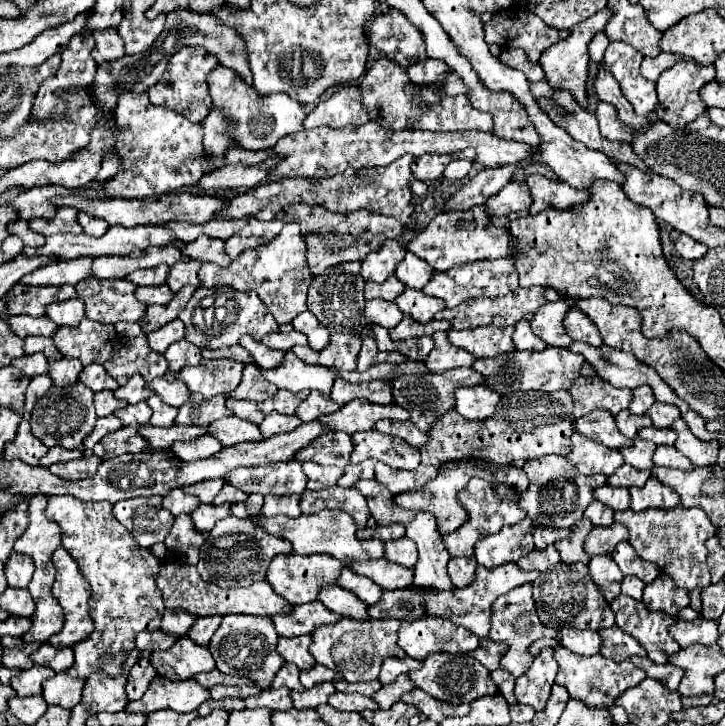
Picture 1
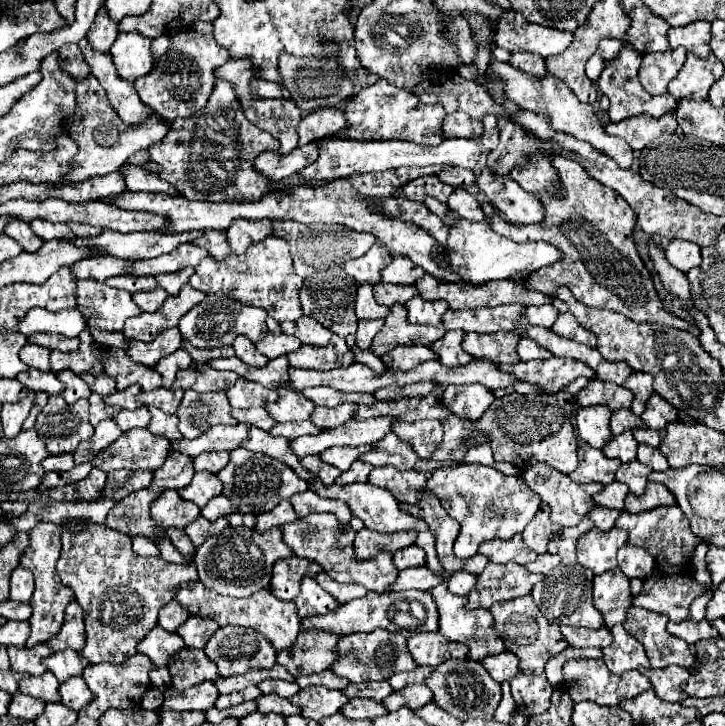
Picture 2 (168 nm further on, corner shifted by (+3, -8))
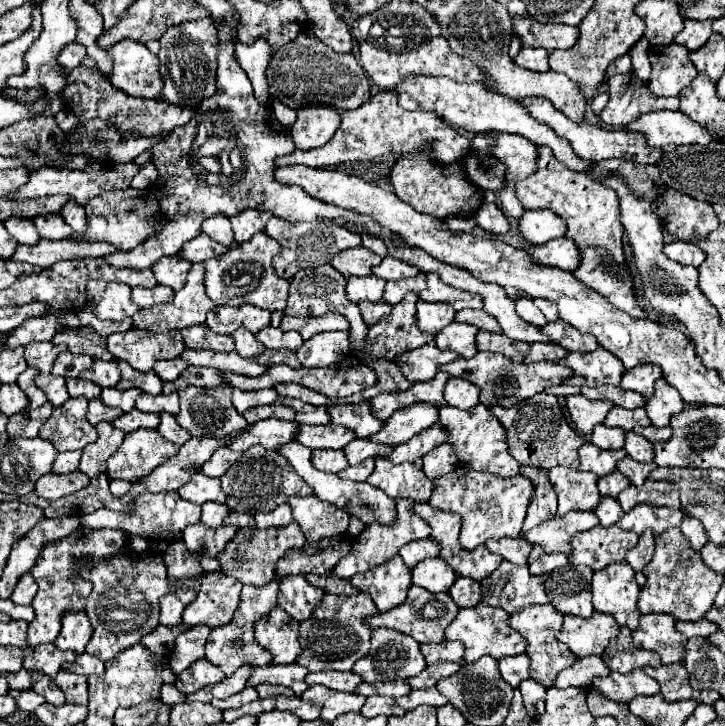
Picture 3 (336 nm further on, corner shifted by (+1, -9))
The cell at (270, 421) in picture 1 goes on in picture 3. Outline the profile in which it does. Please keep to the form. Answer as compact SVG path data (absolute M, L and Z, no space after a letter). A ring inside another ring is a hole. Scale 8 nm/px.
M326 424L326 426L302 426L298 432L298 442L316 450L316 448L344 448L352 442L356 434L348 428Z

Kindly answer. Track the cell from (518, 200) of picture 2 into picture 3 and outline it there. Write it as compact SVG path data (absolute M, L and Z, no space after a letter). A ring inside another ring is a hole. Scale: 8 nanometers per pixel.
M526 210L518 226L530 244L546 244L566 234L566 222L550 210Z

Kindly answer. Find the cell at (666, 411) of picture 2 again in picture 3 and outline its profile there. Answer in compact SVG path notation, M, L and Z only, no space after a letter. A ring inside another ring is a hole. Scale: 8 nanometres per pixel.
M662 378L656 380L654 394L646 402L646 412L654 426L668 426L672 414L678 414L684 410L684 400L680 394Z

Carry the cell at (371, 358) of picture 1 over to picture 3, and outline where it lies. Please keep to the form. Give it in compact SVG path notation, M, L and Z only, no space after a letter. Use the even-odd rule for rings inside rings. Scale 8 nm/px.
M360 300L358 302L360 310L362 310L362 318L366 324L374 324L380 320L380 316L388 316L388 312L392 310L390 304L386 304L384 300L380 302L370 302L370 300Z

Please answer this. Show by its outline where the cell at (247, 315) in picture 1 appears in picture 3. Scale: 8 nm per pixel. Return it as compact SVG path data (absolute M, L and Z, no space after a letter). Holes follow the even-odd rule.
M216 306L206 324L218 334L232 334L240 326L256 334L258 330L270 326L270 312L254 306Z

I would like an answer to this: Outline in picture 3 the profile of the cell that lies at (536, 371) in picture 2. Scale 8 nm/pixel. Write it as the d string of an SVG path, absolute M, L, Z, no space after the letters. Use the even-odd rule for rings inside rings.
M604 348L586 354L570 352L562 364L574 370L574 376L566 380L566 384L572 386L620 386L620 380L626 372L624 364Z

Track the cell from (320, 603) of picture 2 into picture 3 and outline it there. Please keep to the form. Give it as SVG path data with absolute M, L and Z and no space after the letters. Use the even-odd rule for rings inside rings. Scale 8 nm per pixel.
M284 576L278 582L278 606L294 620L304 620L322 600L322 590L314 588L304 576Z

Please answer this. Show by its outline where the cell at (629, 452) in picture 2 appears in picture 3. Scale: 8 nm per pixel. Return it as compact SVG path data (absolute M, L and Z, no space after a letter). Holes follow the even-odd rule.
M598 424L598 426L592 430L590 440L592 440L598 448L618 450L618 448L622 448L622 434L624 434L622 428L610 428L610 426Z

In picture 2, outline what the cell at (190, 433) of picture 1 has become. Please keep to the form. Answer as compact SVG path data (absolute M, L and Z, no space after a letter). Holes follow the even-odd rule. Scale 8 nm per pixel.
M216 425L210 427L208 433L196 437L196 439L176 439L170 441L170 451L186 453L186 455L200 455L202 451L232 451L236 449L248 435L250 425Z

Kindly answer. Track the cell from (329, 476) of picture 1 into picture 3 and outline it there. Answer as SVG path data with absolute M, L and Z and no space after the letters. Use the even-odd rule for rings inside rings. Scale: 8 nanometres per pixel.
M314 450L312 452L312 464L318 470L326 470L332 474L338 474L348 466L346 454L342 450Z

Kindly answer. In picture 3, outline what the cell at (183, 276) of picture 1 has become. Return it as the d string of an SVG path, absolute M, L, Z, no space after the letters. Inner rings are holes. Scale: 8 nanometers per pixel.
M164 256L162 260L158 260L152 268L158 284L170 286L172 290L182 288L182 284L186 284L186 274L190 270L190 262L186 262L184 258L178 256Z

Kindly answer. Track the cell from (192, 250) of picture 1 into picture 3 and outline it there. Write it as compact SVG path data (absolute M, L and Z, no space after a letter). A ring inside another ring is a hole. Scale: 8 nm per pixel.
M212 216L210 220L206 220L202 224L202 232L208 234L212 240L220 242L220 244L226 244L226 246L234 246L234 232L232 232L232 226L230 226L230 218L228 216Z

